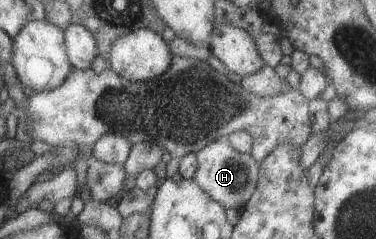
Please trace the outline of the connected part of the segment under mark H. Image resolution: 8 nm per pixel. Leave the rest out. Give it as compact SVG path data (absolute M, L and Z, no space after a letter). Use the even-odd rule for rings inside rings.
M228 137L213 141L213 144L198 152L198 164L199 168L194 181L225 208L239 210L250 200L258 182L258 162L255 162L250 154L235 150Z

